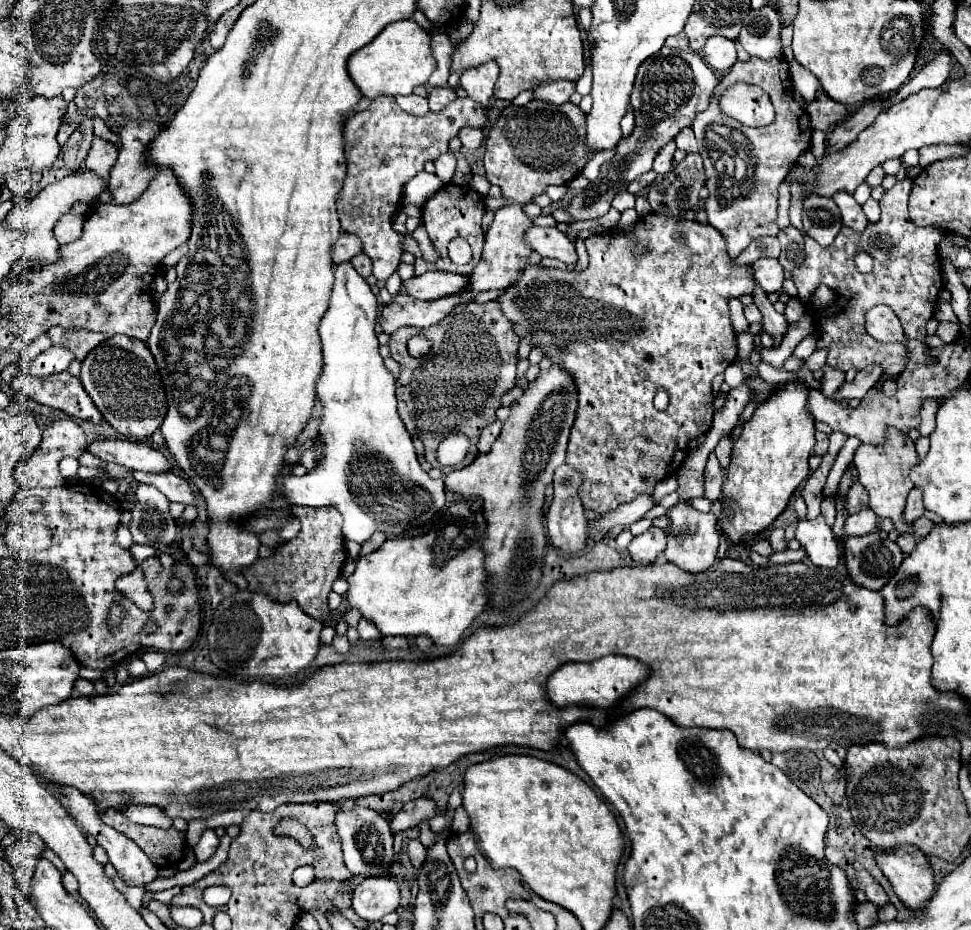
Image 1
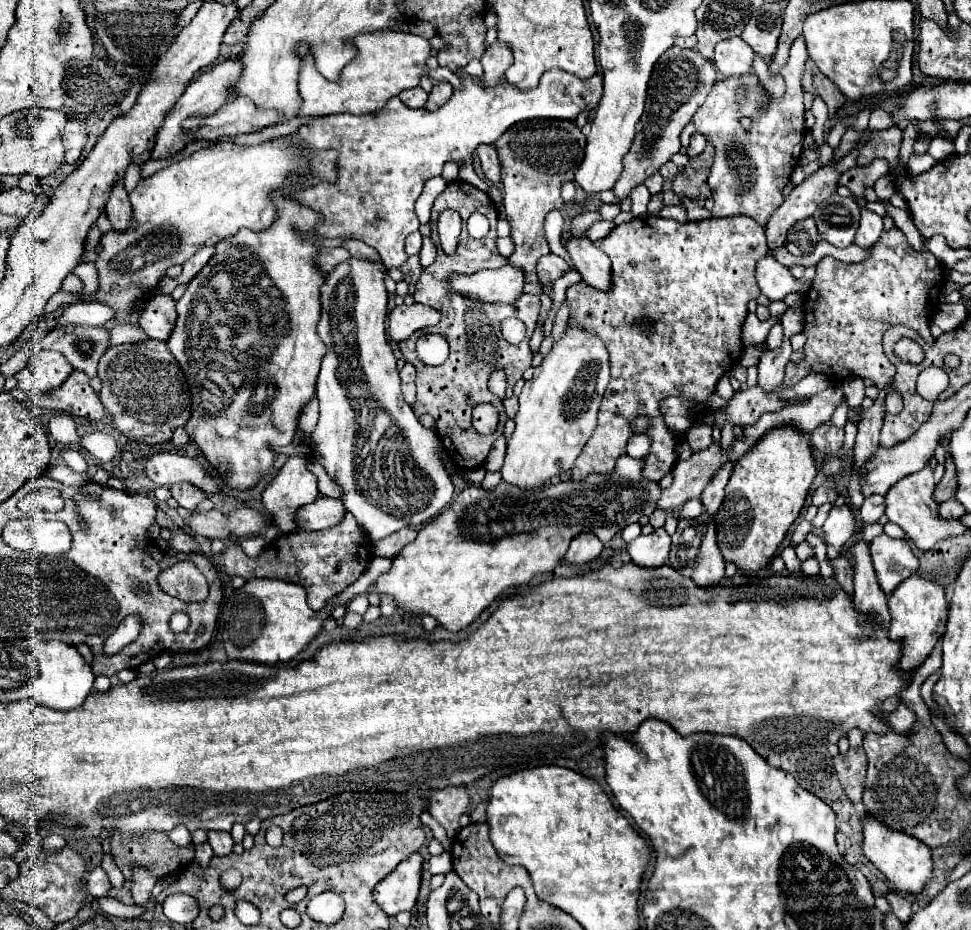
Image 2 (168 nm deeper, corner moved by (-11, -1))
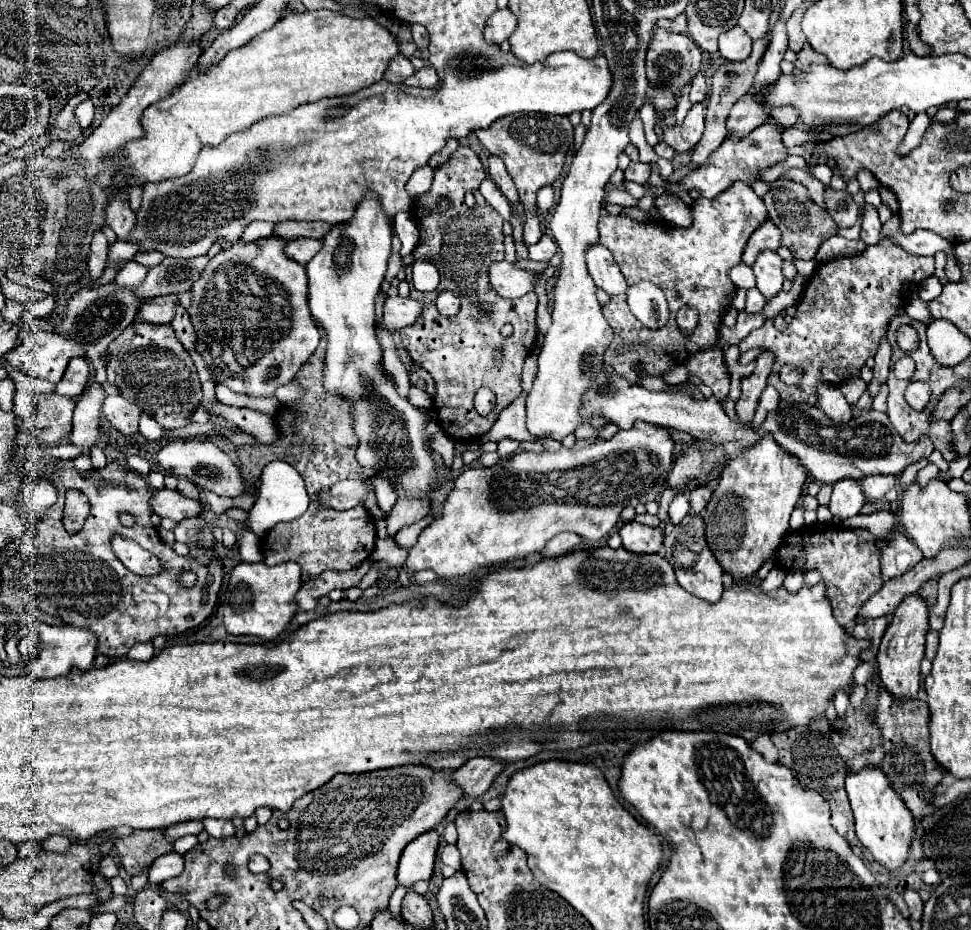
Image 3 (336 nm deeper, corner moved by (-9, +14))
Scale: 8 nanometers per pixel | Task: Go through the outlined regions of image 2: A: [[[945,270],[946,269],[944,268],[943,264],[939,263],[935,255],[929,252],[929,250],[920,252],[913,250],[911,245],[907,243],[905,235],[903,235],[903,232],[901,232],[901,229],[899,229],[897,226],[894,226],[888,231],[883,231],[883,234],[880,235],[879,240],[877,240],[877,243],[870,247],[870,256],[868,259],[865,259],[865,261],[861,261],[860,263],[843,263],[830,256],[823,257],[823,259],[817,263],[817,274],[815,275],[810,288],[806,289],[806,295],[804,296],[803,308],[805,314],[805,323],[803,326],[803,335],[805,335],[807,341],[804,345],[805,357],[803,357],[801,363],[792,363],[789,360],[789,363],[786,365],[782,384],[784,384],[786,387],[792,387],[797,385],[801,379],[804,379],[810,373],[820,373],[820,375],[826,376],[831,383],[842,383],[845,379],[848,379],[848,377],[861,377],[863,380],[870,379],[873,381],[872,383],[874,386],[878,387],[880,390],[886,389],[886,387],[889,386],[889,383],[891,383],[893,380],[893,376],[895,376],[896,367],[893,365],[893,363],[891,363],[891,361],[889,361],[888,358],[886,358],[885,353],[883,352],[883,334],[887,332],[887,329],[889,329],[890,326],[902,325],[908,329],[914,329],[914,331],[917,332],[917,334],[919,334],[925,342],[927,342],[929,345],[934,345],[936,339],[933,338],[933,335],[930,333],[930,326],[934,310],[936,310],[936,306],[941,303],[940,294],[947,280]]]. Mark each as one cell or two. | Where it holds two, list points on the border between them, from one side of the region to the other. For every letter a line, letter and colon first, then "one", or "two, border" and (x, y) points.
A: one

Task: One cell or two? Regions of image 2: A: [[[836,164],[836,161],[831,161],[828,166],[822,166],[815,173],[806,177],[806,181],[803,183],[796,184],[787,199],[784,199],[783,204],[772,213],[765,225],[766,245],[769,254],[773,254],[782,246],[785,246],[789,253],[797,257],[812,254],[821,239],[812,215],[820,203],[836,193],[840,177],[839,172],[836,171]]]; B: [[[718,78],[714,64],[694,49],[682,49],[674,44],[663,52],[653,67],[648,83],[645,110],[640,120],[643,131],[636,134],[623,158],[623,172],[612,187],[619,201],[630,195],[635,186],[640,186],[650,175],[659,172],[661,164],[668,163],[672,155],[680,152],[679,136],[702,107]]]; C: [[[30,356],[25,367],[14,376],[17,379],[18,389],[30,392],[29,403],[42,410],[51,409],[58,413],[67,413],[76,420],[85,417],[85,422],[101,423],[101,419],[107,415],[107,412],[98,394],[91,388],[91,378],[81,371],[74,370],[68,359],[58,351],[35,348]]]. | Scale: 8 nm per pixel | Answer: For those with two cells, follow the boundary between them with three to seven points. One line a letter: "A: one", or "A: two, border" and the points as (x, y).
A: two, border (812, 216), (800, 218), (787, 231), (784, 245)
B: one
C: two, border (74, 370), (58, 387), (31, 395)

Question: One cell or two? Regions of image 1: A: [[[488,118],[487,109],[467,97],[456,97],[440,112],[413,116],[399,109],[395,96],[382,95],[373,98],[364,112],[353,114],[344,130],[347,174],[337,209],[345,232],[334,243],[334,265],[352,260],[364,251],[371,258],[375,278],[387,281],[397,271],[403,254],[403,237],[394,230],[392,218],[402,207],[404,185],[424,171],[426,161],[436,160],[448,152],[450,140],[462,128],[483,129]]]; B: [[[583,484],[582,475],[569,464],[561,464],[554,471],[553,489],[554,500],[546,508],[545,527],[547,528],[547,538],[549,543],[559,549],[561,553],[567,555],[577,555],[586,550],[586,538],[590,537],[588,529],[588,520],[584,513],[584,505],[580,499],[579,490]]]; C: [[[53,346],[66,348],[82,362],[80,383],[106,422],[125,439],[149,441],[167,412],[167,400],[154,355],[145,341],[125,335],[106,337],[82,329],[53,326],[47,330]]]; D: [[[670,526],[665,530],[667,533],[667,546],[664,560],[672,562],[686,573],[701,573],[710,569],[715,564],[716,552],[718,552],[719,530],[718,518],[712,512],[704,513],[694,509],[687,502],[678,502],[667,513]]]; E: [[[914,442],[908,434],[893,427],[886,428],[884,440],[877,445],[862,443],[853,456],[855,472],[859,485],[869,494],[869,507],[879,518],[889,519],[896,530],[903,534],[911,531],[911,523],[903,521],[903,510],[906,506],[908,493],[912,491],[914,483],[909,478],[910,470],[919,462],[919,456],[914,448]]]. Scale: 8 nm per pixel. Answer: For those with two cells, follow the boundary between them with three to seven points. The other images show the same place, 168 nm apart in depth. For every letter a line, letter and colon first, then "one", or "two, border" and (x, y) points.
A: two, border (345, 231), (350, 231), (359, 239), (363, 250)
B: one
C: two, border (107, 338), (98, 343), (81, 361)
D: one
E: one

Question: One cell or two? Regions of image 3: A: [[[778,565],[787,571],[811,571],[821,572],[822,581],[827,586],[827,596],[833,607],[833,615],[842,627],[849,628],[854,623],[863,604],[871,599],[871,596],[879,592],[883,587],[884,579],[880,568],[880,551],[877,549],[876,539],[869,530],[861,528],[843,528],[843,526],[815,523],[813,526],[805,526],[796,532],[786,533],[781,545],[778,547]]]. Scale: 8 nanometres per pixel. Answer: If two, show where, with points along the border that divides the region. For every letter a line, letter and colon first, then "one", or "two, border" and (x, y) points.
A: one

